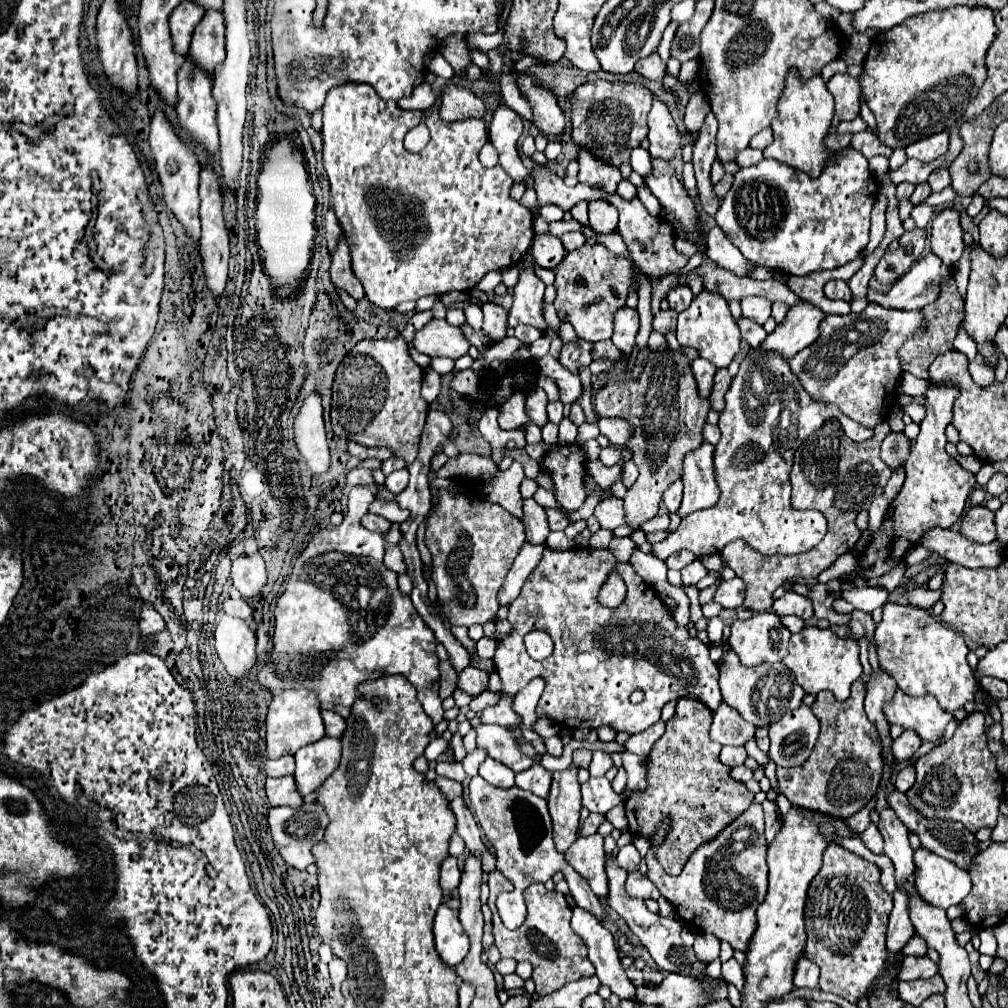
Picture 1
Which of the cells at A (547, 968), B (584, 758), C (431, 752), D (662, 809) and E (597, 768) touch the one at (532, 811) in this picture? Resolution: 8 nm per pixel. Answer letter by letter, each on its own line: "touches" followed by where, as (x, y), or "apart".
A: touches (506, 877)
B: apart
C: apart
D: apart
E: apart

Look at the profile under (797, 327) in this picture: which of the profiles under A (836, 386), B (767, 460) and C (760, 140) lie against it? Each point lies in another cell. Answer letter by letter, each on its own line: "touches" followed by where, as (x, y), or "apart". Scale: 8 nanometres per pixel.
A: touches (814, 340)
B: touches (774, 352)
C: apart

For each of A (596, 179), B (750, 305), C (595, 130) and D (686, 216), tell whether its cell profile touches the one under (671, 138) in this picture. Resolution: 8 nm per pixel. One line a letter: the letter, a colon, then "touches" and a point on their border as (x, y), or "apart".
A: apart
B: apart
C: touches (647, 116)
D: touches (661, 159)

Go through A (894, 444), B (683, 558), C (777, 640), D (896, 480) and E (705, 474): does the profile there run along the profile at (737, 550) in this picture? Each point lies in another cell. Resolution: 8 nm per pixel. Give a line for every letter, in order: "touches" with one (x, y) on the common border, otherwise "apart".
A: touches (880, 456)
B: apart
C: touches (762, 611)
D: touches (886, 482)
E: apart

